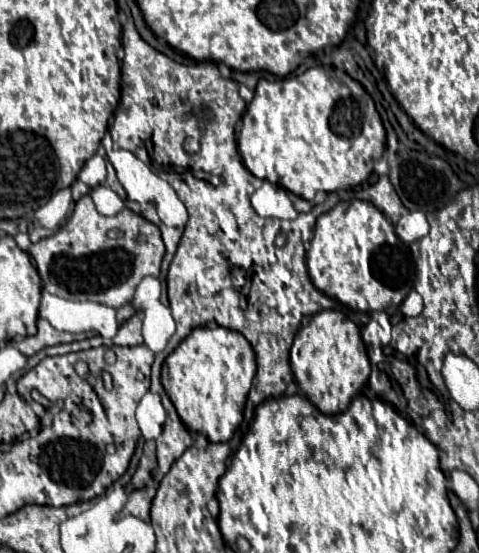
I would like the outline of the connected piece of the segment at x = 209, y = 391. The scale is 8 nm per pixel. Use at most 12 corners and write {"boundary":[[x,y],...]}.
{"boundary":[[190,332],[162,366],[188,430],[228,442],[256,376],[250,342]]}

